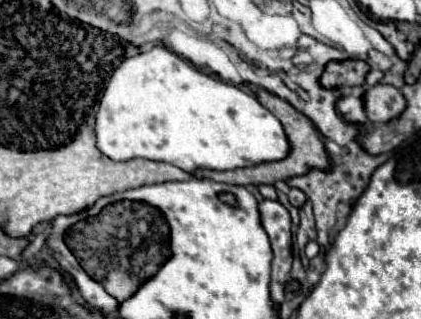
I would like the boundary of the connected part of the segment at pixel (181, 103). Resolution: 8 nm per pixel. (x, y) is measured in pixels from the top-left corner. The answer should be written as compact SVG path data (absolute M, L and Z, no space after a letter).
M155 46L149 52L121 62L121 66L111 74L98 107L95 125L97 148L111 160L147 158L171 162L186 172L198 168L221 171L281 160L289 152L289 142L281 122L265 106L261 106L253 94L203 74L165 46Z

